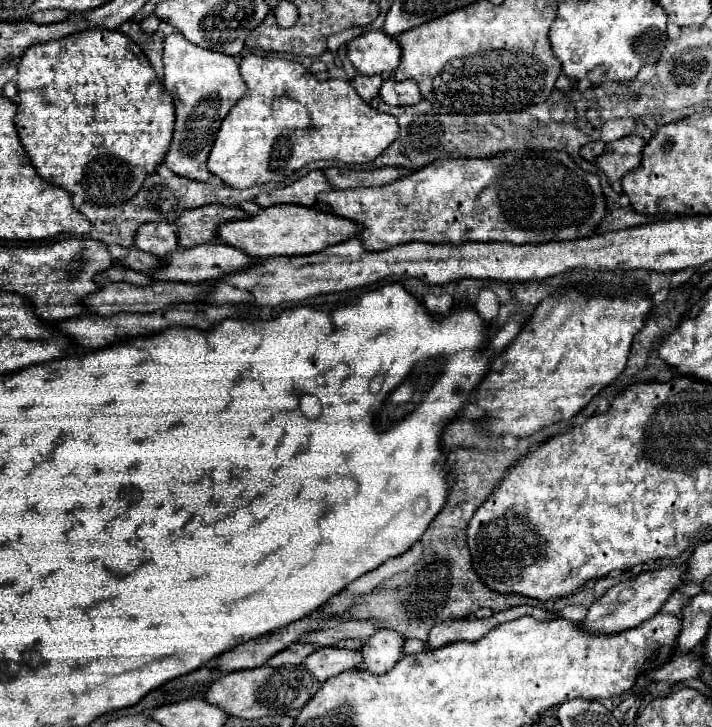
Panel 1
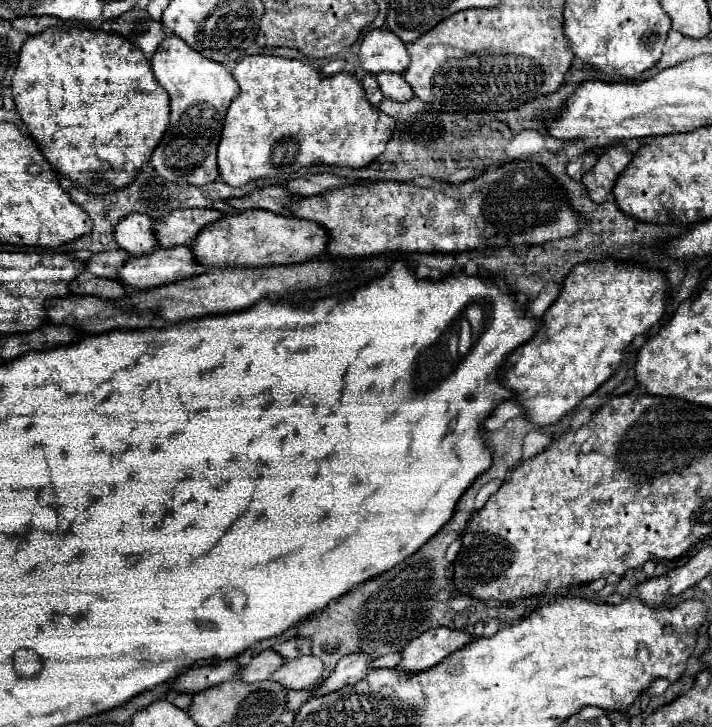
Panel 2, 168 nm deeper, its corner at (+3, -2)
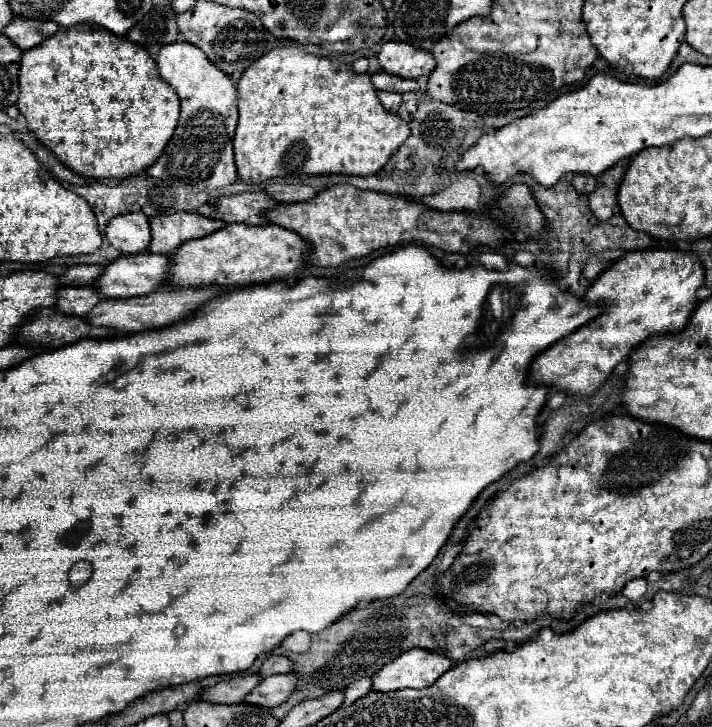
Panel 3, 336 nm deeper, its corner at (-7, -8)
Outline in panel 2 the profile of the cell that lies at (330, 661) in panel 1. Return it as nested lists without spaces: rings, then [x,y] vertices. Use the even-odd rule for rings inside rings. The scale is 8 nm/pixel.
[[[305,655],[293,661],[287,661],[277,669],[269,679],[279,683],[285,689],[309,689],[321,683],[323,663],[315,655]]]

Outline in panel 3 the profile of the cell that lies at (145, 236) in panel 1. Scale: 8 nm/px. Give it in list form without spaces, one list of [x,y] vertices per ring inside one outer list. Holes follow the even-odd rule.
[[[143,213],[119,215],[119,217],[111,219],[105,233],[107,233],[109,243],[125,255],[145,253],[151,243],[149,217]]]

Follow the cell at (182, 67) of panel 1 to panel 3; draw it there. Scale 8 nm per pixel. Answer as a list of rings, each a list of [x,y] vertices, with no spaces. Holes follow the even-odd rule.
[[[175,41],[157,55],[157,69],[181,99],[181,119],[161,157],[147,169],[147,175],[179,183],[193,191],[219,189],[237,181],[233,161],[233,135],[237,127],[237,87],[219,71],[199,47]]]

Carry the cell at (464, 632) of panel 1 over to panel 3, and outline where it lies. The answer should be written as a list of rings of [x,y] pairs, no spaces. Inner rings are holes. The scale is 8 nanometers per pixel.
[[[409,649],[395,661],[387,663],[375,677],[375,691],[397,689],[425,689],[433,685],[447,669],[453,667],[453,659],[429,649]]]

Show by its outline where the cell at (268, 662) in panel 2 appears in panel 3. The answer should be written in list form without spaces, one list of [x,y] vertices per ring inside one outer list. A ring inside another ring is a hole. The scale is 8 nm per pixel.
[[[253,673],[253,675],[237,675],[231,677],[227,681],[221,681],[213,687],[207,687],[207,691],[203,691],[201,699],[207,699],[211,703],[241,703],[245,699],[245,695],[255,689],[261,683],[261,675]]]

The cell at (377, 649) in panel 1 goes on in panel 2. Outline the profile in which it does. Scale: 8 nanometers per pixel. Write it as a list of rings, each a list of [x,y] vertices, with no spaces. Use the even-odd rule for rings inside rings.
[[[355,653],[355,655],[343,657],[337,663],[337,667],[329,673],[329,677],[321,685],[317,685],[313,689],[313,695],[319,697],[319,695],[327,695],[331,691],[337,691],[337,689],[341,689],[345,685],[355,685],[357,681],[361,681],[369,673],[367,667],[369,667],[371,661],[373,659],[369,655],[365,655],[365,653]]]

